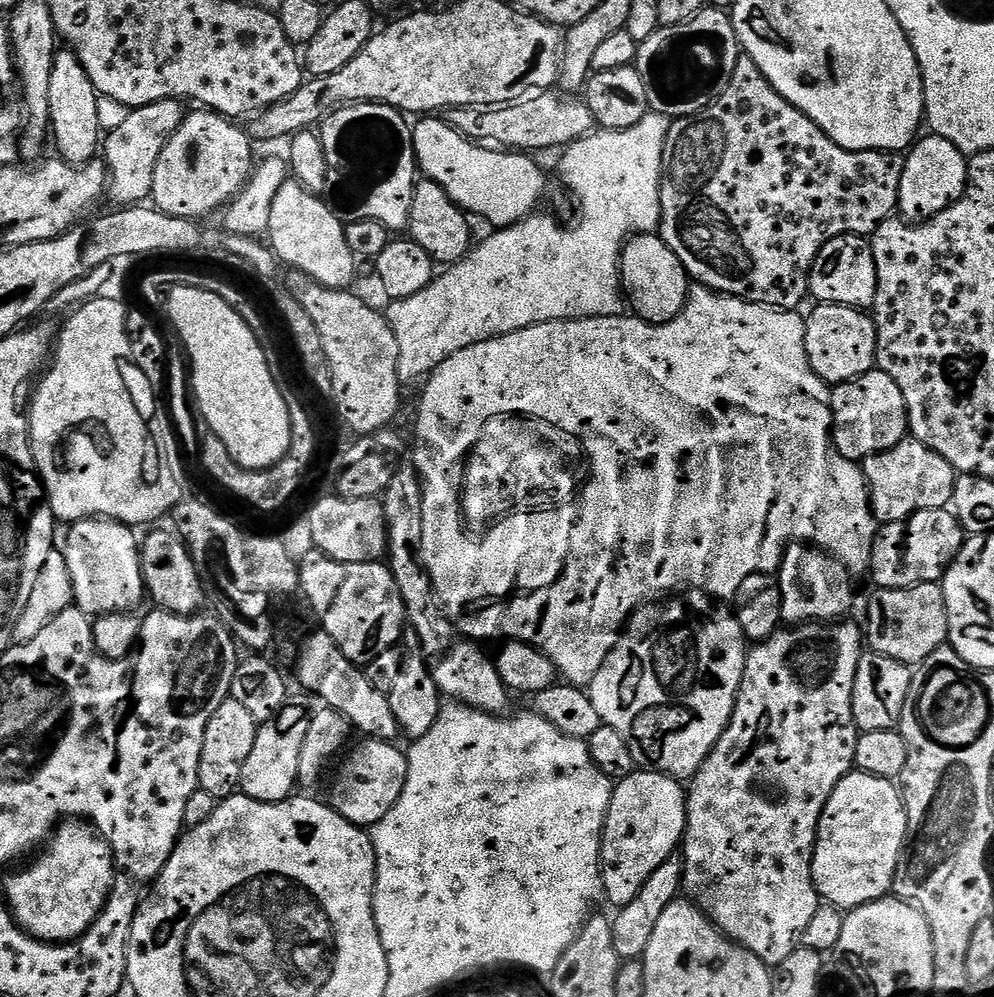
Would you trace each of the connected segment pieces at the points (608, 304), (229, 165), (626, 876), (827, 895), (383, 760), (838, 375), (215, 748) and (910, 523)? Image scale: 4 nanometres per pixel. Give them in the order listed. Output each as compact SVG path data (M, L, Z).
M648 111L637 125L630 126L629 129L614 129L612 131L593 130L586 138L575 140L563 149L560 160L560 180L572 191L572 196L576 199L576 204L580 207L580 217L576 220L573 228L563 228L552 216L540 216L533 214L520 220L516 224L511 224L508 228L501 228L493 231L493 236L488 236L484 241L477 243L469 251L468 255L459 264L451 265L447 270L435 277L431 284L418 290L410 298L394 300L386 311L390 330L394 330L394 338L398 338L398 378L402 382L416 380L427 377L450 354L458 354L458 350L466 350L466 346L474 346L478 342L486 342L490 338L498 338L510 334L514 330L526 330L526 326L534 326L542 322L554 322L555 320L581 320L591 316L619 316L622 312L622 285L620 283L620 251L629 239L641 234L652 234L660 227L660 175L664 169L664 147L668 131L672 125L673 117L661 112Z
M196 110L200 112L189 111L185 115L184 120L178 126L178 130L174 130L174 134L166 142L166 146L162 150L162 154L158 154L158 162L154 166L154 186L152 187L152 195L150 197L151 203L159 208L161 212L170 214L171 216L180 216L184 220L195 221L196 216L208 216L211 212L219 213L241 190L248 182L249 176L254 171L254 159L252 160L253 141L250 139L247 131L243 127L239 128L239 123L233 122L229 117L220 115L219 112L211 110Z
M633 770L626 779L619 781L612 789L610 810L604 823L604 837L600 840L600 873L604 879L603 895L608 896L617 909L626 907L642 890L646 878L666 862L681 847L684 827L688 824L688 801L681 781L664 776L660 772Z
M859 770L849 772L842 782L838 782L838 786L834 786L834 794L830 794L822 810L816 831L816 849L812 852L812 880L816 884L816 891L827 903L841 910L851 910L885 899L892 892L896 867L907 837L908 815L901 789L891 780L883 780Z
M365 739L352 752L352 757L344 764L336 785L332 788L330 806L339 816L365 830L377 824L402 798L402 790L406 786L408 758L405 749L395 748L395 743L387 740Z
M841 304L815 305L812 313L807 313L804 329L806 330L806 358L818 378L822 378L829 386L845 384L862 374L873 371L876 368L876 347L878 346L878 334L876 322L867 311Z
M226 699L218 710L214 710L214 718L210 718L202 738L202 758L198 766L199 791L210 794L219 802L239 789L242 766L246 766L250 750L254 750L257 727L256 719L237 700Z
M935 508L915 512L908 520L885 524L877 531L870 577L877 589L912 588L916 584L943 581L944 573L956 559L965 539L966 533L956 519L955 511Z

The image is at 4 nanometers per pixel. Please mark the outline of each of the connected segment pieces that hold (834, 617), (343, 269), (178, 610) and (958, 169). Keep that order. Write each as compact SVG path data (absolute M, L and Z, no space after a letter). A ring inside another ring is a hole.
M793 542L784 549L784 557L780 563L778 583L782 594L782 621L788 626L799 626L802 624L826 624L829 622L840 622L852 608L852 583L847 566L838 562L835 556L829 556L827 552L820 551L799 542Z
M295 179L284 181L284 185L278 190L278 196L274 198L274 206L270 206L270 222L266 233L270 247L277 257L304 260L308 256L308 240L316 239L320 243L316 252L321 257L310 257L302 264L303 271L322 287L348 290L358 275L358 269L356 256L352 253L348 236L344 232L347 232L346 226L341 220L334 218L331 208L317 193L307 192Z
M152 532L139 541L140 573L144 579L147 595L152 596L153 605L176 616L191 616L199 613L206 604L203 582L195 568L191 551L179 535L168 532ZM172 535L172 536L171 536Z
M935 134L927 135L921 135L908 149L900 169L902 182L898 190L898 212L909 222L932 220L962 199L968 189L969 157L960 152L954 142L946 142L946 138Z

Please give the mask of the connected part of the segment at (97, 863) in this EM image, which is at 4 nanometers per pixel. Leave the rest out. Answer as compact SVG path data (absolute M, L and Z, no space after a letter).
M88 822L61 823L47 844L48 849L41 851L33 864L25 863L21 872L5 882L3 899L13 920L29 936L45 942L77 940L108 900L114 879L112 852Z

